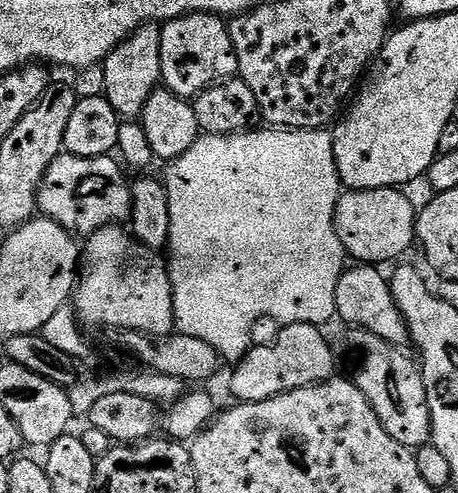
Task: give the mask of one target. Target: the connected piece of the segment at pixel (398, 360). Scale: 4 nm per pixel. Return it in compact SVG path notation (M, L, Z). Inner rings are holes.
M358 329L350 333L347 343L356 355L353 381L357 389L365 393L381 425L385 425L385 433L389 433L393 441L412 449L428 446L431 443L431 414L420 364L414 358L411 360L406 350L381 341L381 337L373 333Z

